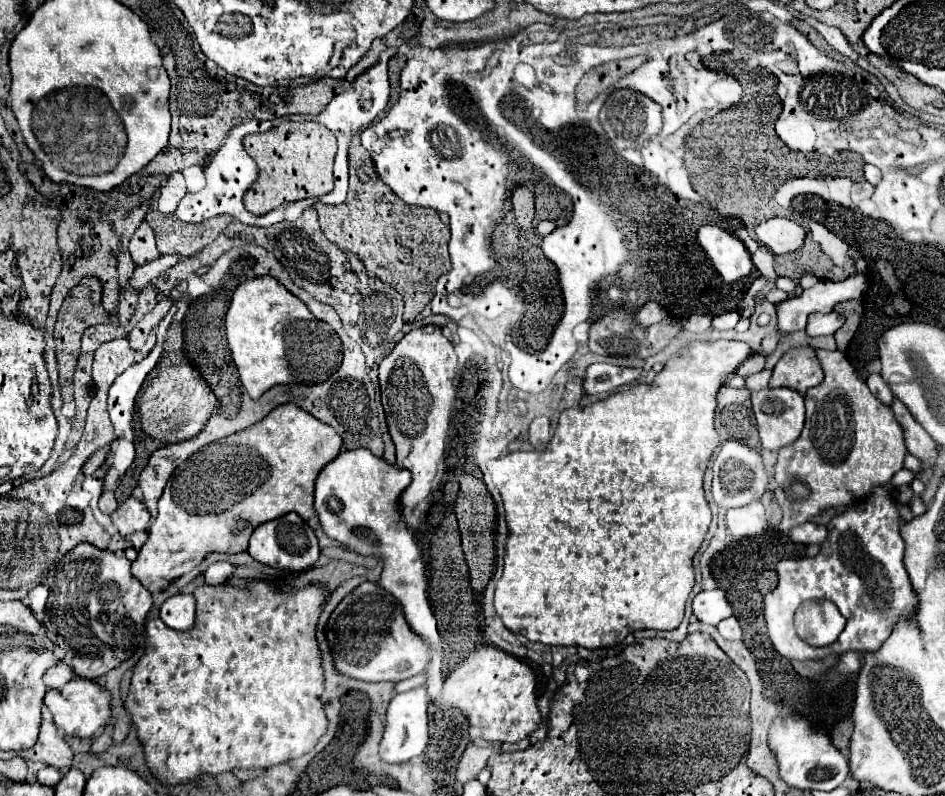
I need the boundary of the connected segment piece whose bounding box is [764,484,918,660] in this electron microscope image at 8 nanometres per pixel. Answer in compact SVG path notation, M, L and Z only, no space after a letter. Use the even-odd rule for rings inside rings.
M882 484L872 488L858 504L848 506L846 512L834 516L828 524L828 538L822 542L820 552L814 558L783 559L776 564L778 586L764 596L764 618L768 626L768 636L776 648L776 652L788 660L814 660L826 658L830 654L844 654L848 650L856 652L872 652L882 646L882 642L890 636L894 622L898 616L906 616L906 612L914 612L918 600L910 586L908 574L902 564L904 556L904 540L900 536L900 512L896 502L896 490L890 484ZM806 600L830 600L838 606L840 614L846 618L846 628L838 636L836 642L828 646L810 646L794 632L794 612Z

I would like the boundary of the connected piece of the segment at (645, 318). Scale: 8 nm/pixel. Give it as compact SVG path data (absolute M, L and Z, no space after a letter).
M646 302L638 312L638 324L642 328L648 328L650 324L660 322L664 316L666 316L666 310L658 302Z

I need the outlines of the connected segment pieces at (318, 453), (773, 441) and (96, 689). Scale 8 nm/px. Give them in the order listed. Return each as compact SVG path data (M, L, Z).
M280 404L270 412L270 416L262 418L262 422L194 452L168 480L164 494L158 500L158 516L150 526L148 540L132 562L132 576L140 580L146 590L160 592L174 578L198 566L208 552L236 554L246 550L252 530L268 520L280 518L288 512L296 512L304 520L310 520L314 516L314 480L318 472L338 456L340 448L342 438L334 428L322 424L296 404Z
M764 388L752 392L752 408L758 424L758 434L762 448L780 450L782 446L792 444L804 428L804 396L790 388Z
M72 678L68 682L68 688L64 690L48 690L44 696L46 708L54 716L54 724L64 730L68 736L76 738L92 738L104 730L106 724L110 724L110 694L86 678Z

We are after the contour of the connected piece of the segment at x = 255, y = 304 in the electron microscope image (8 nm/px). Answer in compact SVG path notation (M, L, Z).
M272 276L246 280L232 296L226 312L226 338L238 376L250 398L260 398L276 384L318 384L342 364L338 334L312 316L306 304L290 294Z

